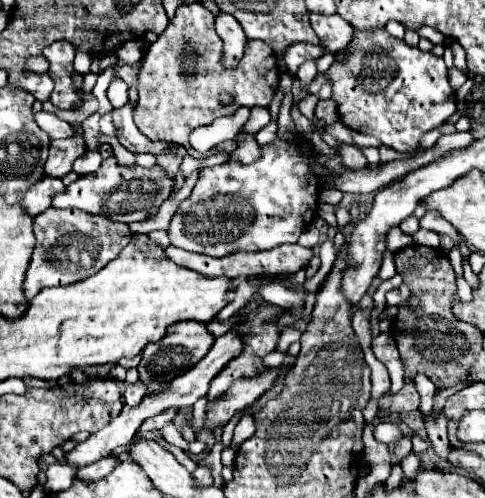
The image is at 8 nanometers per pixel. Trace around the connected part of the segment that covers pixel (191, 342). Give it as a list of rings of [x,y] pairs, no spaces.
[[[183,321],[181,325],[171,325],[169,333],[159,343],[147,345],[143,349],[143,359],[141,359],[139,367],[137,367],[139,375],[141,375],[141,381],[149,383],[151,379],[157,379],[157,377],[167,379],[169,375],[171,377],[181,375],[183,371],[187,371],[193,365],[197,365],[197,361],[201,361],[201,357],[205,357],[205,353],[209,353],[209,349],[213,347],[213,341],[215,341],[215,337],[207,329],[205,323]]]

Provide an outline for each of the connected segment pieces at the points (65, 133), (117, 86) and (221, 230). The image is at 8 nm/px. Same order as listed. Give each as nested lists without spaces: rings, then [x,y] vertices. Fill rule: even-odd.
[[[39,111],[35,113],[35,121],[37,125],[51,137],[51,139],[65,139],[65,137],[71,137],[73,135],[73,127],[59,119],[57,115],[53,113],[47,113],[47,111]]]
[[[115,79],[107,89],[107,97],[109,97],[113,109],[123,107],[127,103],[127,85],[121,79]]]
[[[275,139],[261,145],[261,157],[249,165],[235,159],[207,167],[193,193],[179,205],[169,225],[171,245],[225,257],[233,251],[267,251],[281,243],[297,243],[317,211],[322,173],[343,173],[341,155],[325,157],[315,153],[307,139]]]

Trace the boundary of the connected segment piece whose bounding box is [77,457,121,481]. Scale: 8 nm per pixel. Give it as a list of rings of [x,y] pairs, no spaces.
[[[103,457],[103,459],[99,459],[99,461],[91,463],[91,465],[81,467],[77,477],[81,477],[83,481],[89,481],[89,479],[101,479],[101,477],[109,475],[109,473],[115,469],[115,465],[119,465],[119,463],[121,463],[119,457]]]

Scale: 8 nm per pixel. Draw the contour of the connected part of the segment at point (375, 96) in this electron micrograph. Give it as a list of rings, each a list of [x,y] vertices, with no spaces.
[[[357,31],[357,41],[353,41],[353,45],[349,45],[347,51],[349,51],[349,59],[335,61],[327,73],[317,75],[309,91],[315,95],[317,89],[321,89],[325,81],[331,81],[333,99],[337,101],[337,107],[339,107],[339,117],[349,129],[379,137],[383,145],[395,151],[407,153],[419,147],[419,139],[427,131],[443,125],[455,113],[457,109],[455,91],[449,85],[447,67],[443,63],[443,57],[435,57],[433,53],[423,53],[421,49],[407,45],[401,39],[391,37],[387,31],[377,31],[377,33],[359,33]]]

